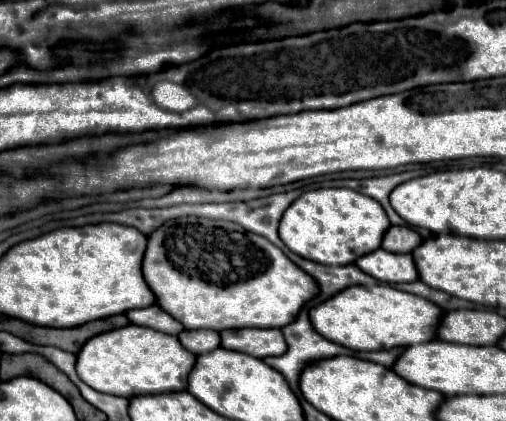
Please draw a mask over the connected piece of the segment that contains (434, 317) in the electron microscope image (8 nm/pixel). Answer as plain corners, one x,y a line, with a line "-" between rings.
390,285
350,287
334,299
326,299
310,309
312,327
326,339
354,351
378,351
392,347
410,347
436,339
434,331
442,309
432,301
394,289

